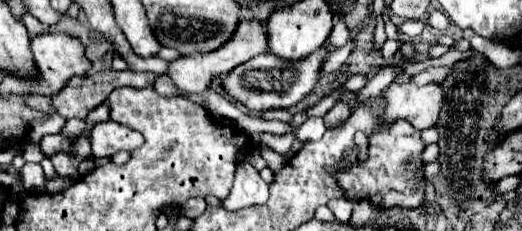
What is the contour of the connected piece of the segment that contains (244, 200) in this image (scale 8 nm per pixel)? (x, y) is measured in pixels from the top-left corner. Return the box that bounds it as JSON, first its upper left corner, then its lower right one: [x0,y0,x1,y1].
[223,163,269,211]

